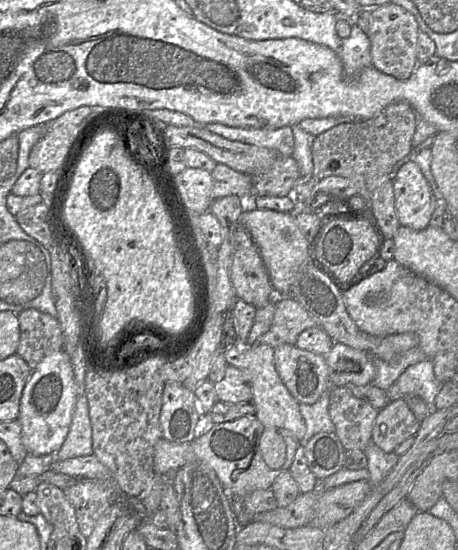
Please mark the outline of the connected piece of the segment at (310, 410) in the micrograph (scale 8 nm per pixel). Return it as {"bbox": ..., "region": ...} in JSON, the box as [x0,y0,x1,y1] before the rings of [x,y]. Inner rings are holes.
{"bbox":[299,384,336,442],"region":[[[331,384],[314,404],[299,405],[300,413],[306,425],[303,442],[321,432],[335,433],[336,427],[329,415],[329,398],[332,387]]]}

